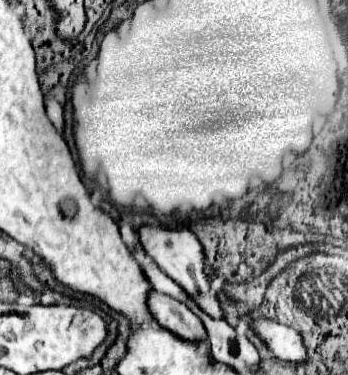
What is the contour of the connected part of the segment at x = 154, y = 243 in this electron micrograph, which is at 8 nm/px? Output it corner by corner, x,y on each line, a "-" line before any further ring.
142,225
138,229
138,235
140,235
140,243
142,243
144,251
156,261
156,265
170,279
174,279
182,289
186,289
200,303
200,309
204,309
212,319
224,319
224,313
218,305
216,295
210,293
210,281
204,275
202,245
190,229
160,229
154,225

